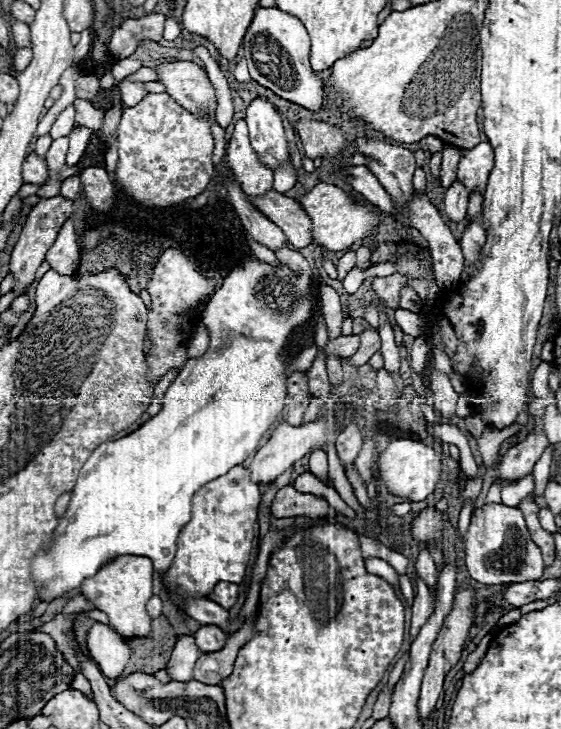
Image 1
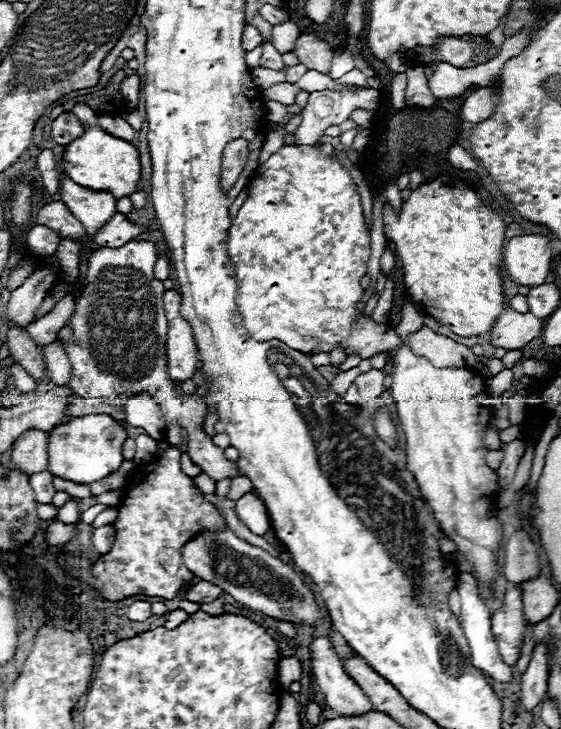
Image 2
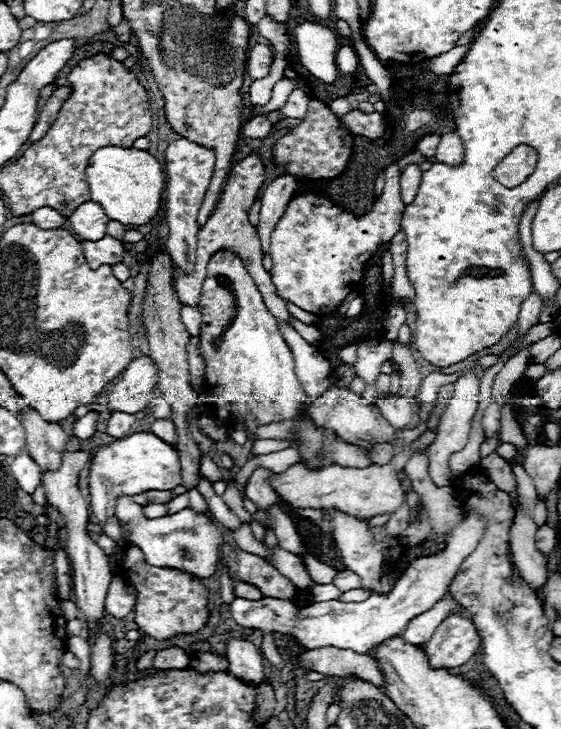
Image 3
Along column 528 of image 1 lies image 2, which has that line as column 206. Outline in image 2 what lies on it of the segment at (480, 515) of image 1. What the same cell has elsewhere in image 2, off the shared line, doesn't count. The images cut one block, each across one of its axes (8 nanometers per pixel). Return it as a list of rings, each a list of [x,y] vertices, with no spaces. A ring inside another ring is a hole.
[[[234,532],[200,534],[184,546],[182,556],[194,576],[220,586],[238,602],[252,610],[260,610],[274,620],[288,620],[304,628],[316,628],[324,620],[310,584],[306,584],[294,568],[266,550],[240,540]]]

